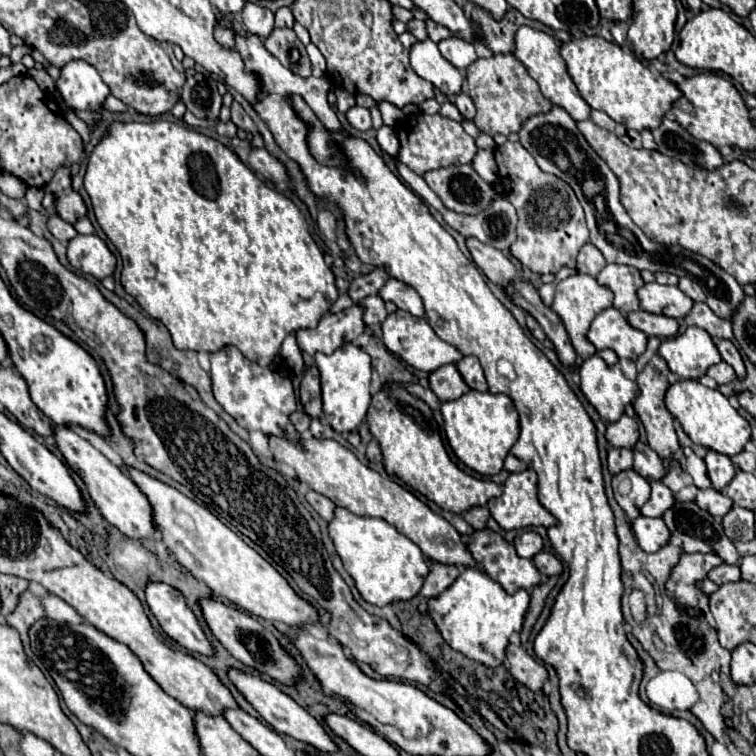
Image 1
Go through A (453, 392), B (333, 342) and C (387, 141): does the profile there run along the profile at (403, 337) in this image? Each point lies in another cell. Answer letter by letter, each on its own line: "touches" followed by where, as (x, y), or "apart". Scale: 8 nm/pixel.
A: touches (443, 365)
B: apart
C: apart

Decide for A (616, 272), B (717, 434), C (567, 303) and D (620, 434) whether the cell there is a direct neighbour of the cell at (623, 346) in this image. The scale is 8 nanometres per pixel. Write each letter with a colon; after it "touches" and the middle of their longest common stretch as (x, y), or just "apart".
A: touches (619, 310)
B: apart
C: touches (591, 324)
D: apart

